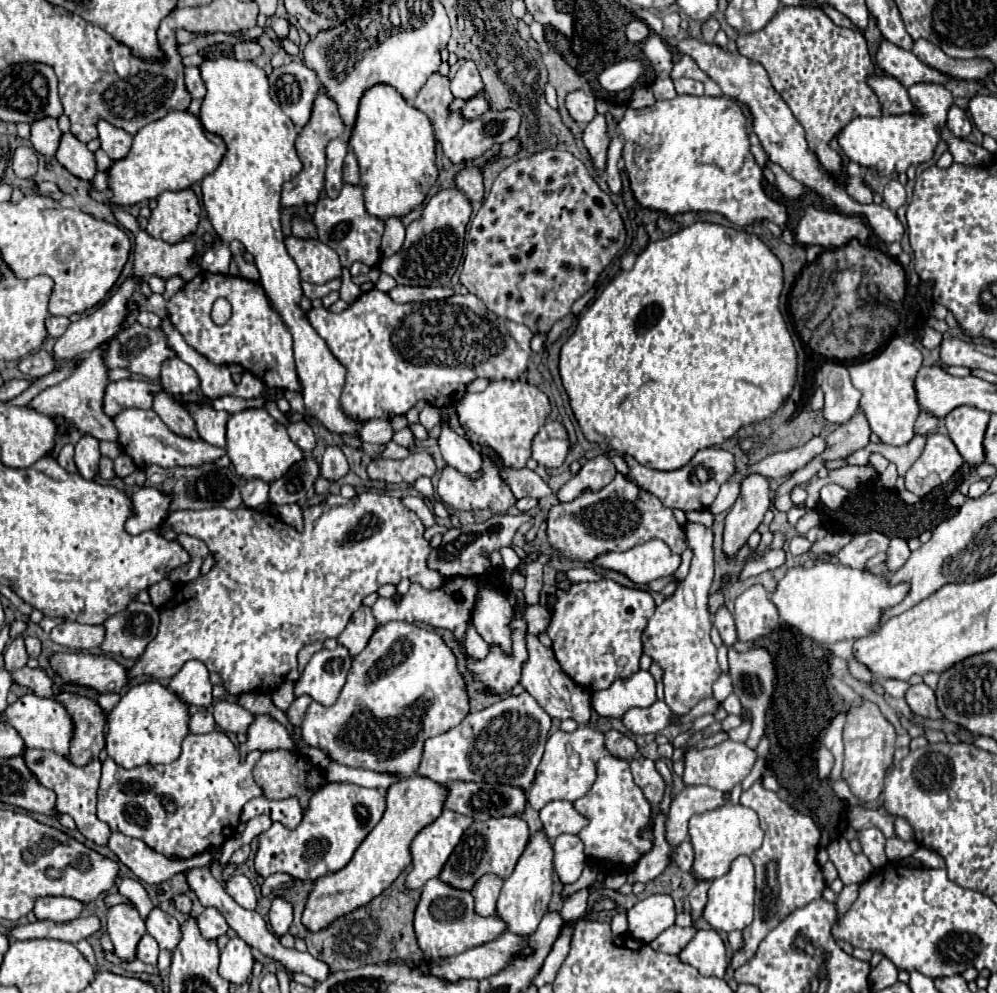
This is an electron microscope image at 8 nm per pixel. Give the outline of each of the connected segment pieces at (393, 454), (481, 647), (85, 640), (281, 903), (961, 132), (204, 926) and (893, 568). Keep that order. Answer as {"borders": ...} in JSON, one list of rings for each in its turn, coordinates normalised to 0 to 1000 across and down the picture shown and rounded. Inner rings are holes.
{"borders":[[[[391,444],[391,446],[387,448],[387,452],[385,452],[379,460],[385,460],[385,462],[407,462],[409,458],[411,458],[409,452],[405,452],[405,450],[397,448],[395,444]]],[[[471,627],[471,633],[467,635],[467,652],[469,652],[469,660],[475,664],[483,664],[489,658],[489,648],[483,641],[479,641],[473,627]]],[[[64,625],[50,635],[50,644],[58,650],[70,654],[92,654],[102,648],[102,629],[82,629],[74,625]]],[[[275,905],[271,915],[271,932],[279,944],[289,940],[293,932],[293,911],[285,905]]],[[[959,106],[953,110],[953,114],[951,114],[951,130],[953,130],[955,136],[959,136],[961,140],[969,140],[969,138],[973,136],[975,124],[973,124],[973,120],[969,118],[967,110],[963,110],[963,108],[959,108]]],[[[211,913],[205,915],[203,921],[197,923],[197,932],[199,932],[203,944],[209,948],[217,948],[219,944],[223,944],[229,938],[229,930],[223,923],[223,919],[219,919],[217,915],[211,915]]],[[[895,543],[889,553],[889,571],[893,573],[893,577],[899,577],[911,565],[911,561],[913,561],[911,547]]]]}

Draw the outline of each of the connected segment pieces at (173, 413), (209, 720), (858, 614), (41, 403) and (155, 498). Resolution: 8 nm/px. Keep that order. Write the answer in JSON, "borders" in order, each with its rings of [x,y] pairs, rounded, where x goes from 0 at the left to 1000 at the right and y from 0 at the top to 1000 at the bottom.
{"borders":[[[[166,394],[158,396],[158,400],[154,400],[154,410],[152,410],[158,420],[171,430],[171,434],[175,434],[181,440],[189,440],[189,442],[201,442],[195,422],[191,420],[191,416],[179,408],[175,402],[169,400]]],[[[199,716],[191,722],[191,738],[213,738],[217,734],[215,730],[215,722],[211,716]]],[[[818,567],[812,573],[806,571],[794,571],[786,579],[786,583],[780,587],[778,595],[774,597],[774,605],[780,611],[782,621],[790,627],[796,629],[804,639],[812,641],[818,648],[839,648],[847,644],[865,644],[871,639],[877,639],[883,633],[883,623],[885,619],[901,609],[913,593],[913,587],[901,587],[893,589],[889,579],[879,579],[871,573],[855,573],[847,569],[837,569],[837,567]]],[[[104,347],[94,351],[90,358],[86,358],[86,362],[78,368],[78,372],[68,382],[42,394],[30,406],[30,410],[48,420],[54,420],[54,416],[58,416],[58,418],[66,420],[66,424],[74,424],[74,430],[80,436],[90,436],[90,438],[98,440],[100,444],[116,444],[118,446],[118,434],[116,434],[112,422],[102,412],[102,400],[104,400],[104,392],[108,388],[108,382],[106,382],[108,372],[104,370],[104,364],[102,364],[102,355],[104,355],[102,351],[104,351]]],[[[140,490],[132,501],[132,521],[128,521],[124,533],[130,539],[140,539],[148,533],[154,533],[169,519],[166,509],[171,509],[171,501],[158,496],[154,490]]]]}

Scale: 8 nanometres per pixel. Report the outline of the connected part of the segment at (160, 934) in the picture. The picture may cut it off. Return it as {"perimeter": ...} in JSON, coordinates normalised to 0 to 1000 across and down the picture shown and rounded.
{"perimeter":[[[158,913],[152,915],[152,919],[150,919],[148,927],[146,927],[146,936],[158,948],[160,956],[166,956],[166,958],[175,958],[177,952],[183,946],[181,930],[173,921],[160,917]]]}

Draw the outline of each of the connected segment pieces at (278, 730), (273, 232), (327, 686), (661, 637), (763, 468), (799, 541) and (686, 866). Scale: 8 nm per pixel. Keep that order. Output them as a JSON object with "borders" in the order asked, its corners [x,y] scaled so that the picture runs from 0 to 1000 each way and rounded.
{"borders":[[[[269,720],[255,722],[247,736],[247,748],[241,748],[241,760],[247,762],[251,756],[273,756],[273,754],[301,754],[291,742],[287,732]]],[[[229,55],[217,61],[205,61],[201,72],[209,90],[201,110],[203,124],[209,132],[223,136],[229,146],[229,154],[225,156],[221,168],[203,180],[203,204],[221,243],[205,255],[201,271],[221,275],[223,249],[227,249],[233,241],[245,245],[247,253],[255,257],[255,265],[261,273],[261,285],[273,309],[283,317],[283,323],[289,327],[295,339],[297,374],[305,390],[303,396],[309,418],[317,420],[329,434],[341,438],[355,436],[363,428],[347,420],[339,408],[347,372],[331,355],[323,339],[319,339],[319,335],[307,323],[307,315],[299,309],[303,299],[301,273],[287,253],[281,231],[283,186],[287,180],[293,180],[303,172],[303,164],[295,148],[299,136],[297,128],[271,100],[269,78],[253,61],[237,61],[235,55]]],[[[339,650],[335,656],[323,654],[309,666],[305,678],[297,686],[295,700],[301,702],[309,698],[323,710],[335,710],[347,688],[351,672],[353,660],[345,650]]],[[[702,527],[686,529],[690,551],[694,553],[694,569],[688,583],[678,591],[676,599],[658,611],[656,621],[650,625],[644,641],[646,658],[652,660],[666,674],[666,700],[668,710],[676,720],[690,718],[704,702],[714,702],[714,688],[722,682],[718,652],[712,646],[714,623],[710,617],[710,595],[716,581],[716,537]]],[[[818,438],[810,446],[798,450],[798,452],[776,456],[776,458],[770,458],[768,462],[764,462],[762,466],[750,468],[748,478],[762,476],[762,478],[766,478],[770,482],[786,482],[786,480],[794,478],[796,474],[804,472],[816,460],[824,458],[826,452],[828,452],[828,442],[822,440],[822,438]]],[[[796,541],[794,545],[792,545],[792,557],[794,559],[806,559],[806,557],[810,557],[812,555],[812,551],[814,551],[814,547],[808,543],[808,541]]],[[[688,845],[680,851],[678,859],[676,859],[676,865],[680,869],[680,873],[684,877],[692,877],[694,875],[694,867],[696,867],[696,857],[694,857],[694,849]]]]}

